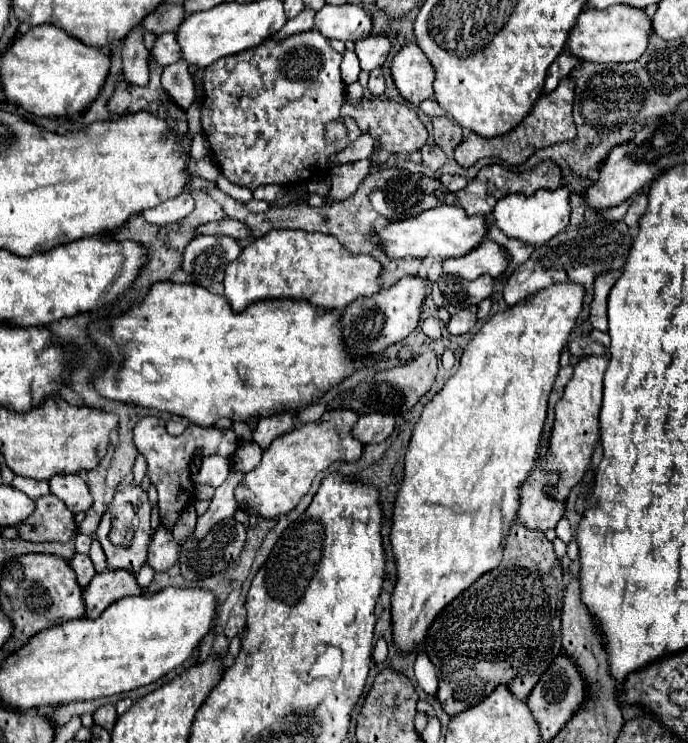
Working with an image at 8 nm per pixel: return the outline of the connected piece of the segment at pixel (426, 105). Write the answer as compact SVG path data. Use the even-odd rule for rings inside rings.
M433 98L423 100L423 102L419 104L419 110L425 112L429 118L433 118L433 116L443 116L443 114L445 114L445 110L443 110L443 108L433 100Z

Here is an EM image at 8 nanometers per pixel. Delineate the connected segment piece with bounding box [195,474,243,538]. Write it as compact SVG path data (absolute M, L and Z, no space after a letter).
M229 474L229 478L215 490L215 496L211 500L209 510L197 520L197 528L195 528L195 538L203 538L209 528L213 524L217 524L219 520L225 518L233 518L237 512L237 502L235 502L235 494L233 490L237 488L237 484L241 482L241 474Z

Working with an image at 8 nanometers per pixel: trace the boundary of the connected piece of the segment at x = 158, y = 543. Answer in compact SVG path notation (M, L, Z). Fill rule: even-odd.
M161 520L149 546L147 564L153 566L155 572L161 572L161 570L169 570L169 566L173 566L175 562L177 562L177 542L171 530L167 530L165 522Z

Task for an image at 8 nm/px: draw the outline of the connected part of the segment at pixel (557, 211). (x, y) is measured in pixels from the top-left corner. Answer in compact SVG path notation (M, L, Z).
M561 186L557 190L537 190L533 196L525 194L509 194L501 198L493 208L495 226L513 240L521 240L523 244L543 246L553 236L561 234L569 222L569 186Z

